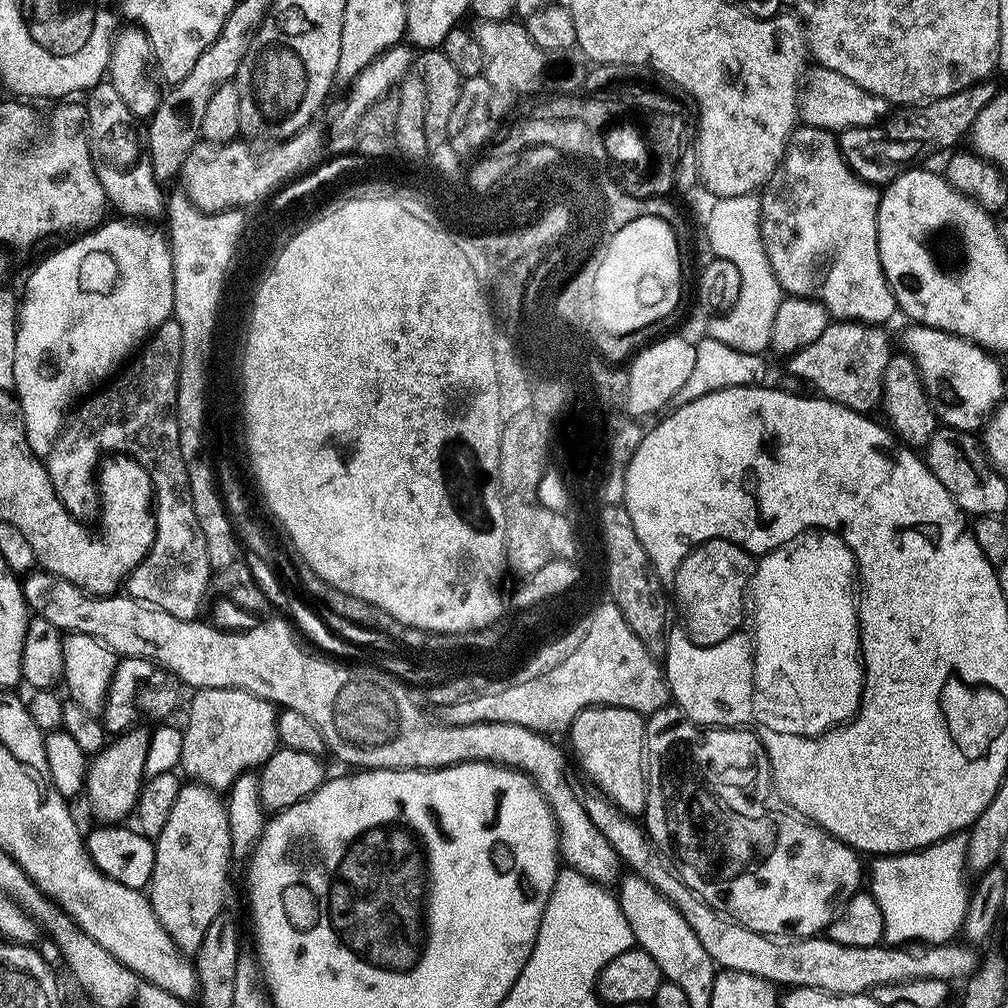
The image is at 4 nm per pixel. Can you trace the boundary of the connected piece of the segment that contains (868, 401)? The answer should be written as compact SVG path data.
M829 323L826 334L806 350L794 354L787 361L788 372L813 384L825 400L846 406L855 412L872 414L884 403L884 379L894 349L885 329L871 324Z

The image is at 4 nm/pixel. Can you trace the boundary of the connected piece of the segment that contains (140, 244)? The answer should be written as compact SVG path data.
M116 218L113 224L105 223L73 239L76 241L69 248L42 261L36 273L29 278L28 293L23 294L22 307L19 309L14 392L24 413L28 437L39 453L51 453L73 409L93 390L111 381L137 355L138 350L143 349L149 337L159 332L167 320L173 319L172 249L169 237L161 232L156 226L144 222Z

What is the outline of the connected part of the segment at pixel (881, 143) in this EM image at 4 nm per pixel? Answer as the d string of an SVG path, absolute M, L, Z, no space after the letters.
M991 79L970 86L958 94L950 94L950 98L930 100L919 106L908 106L897 114L889 115L883 123L873 128L855 128L849 132L839 133L840 149L852 173L861 176L868 184L887 186L897 175L899 164L916 166L919 160L928 160L939 152L951 153L959 149L960 144L969 139L974 122L978 122L982 110L994 102L998 88L992 85Z

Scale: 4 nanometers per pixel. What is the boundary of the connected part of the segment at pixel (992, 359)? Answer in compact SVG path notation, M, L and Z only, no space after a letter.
M908 326L904 332L904 348L903 351L914 358L914 362L918 366L920 373L924 378L924 384L928 387L928 394L933 401L942 409L942 420L949 428L957 428L963 432L971 432L973 434L979 433L981 429L987 425L988 421L992 419L997 408L1005 403L1006 396L1004 396L1004 368L999 364L997 357L993 353L983 349L979 344L972 344L969 340L964 340L961 336L952 336L949 332L939 332L937 328L930 328L927 326Z

